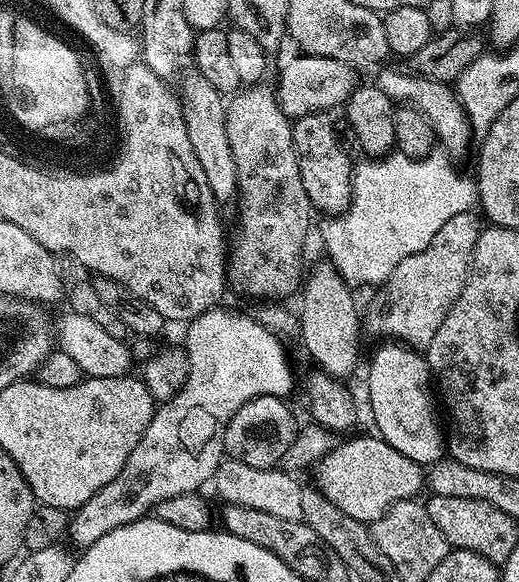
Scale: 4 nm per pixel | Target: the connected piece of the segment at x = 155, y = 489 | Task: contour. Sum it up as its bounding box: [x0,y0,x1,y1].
[67,306,293,550]

